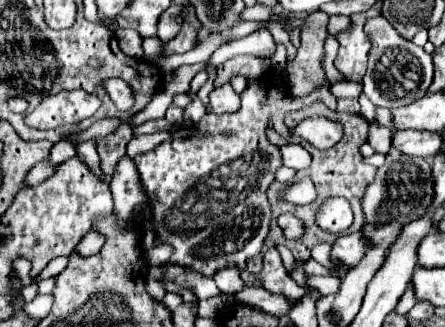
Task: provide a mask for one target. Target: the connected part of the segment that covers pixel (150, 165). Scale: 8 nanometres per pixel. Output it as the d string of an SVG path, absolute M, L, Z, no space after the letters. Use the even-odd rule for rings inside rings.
M263 81L249 83L247 91L241 95L241 109L237 113L203 115L197 129L209 133L207 137L161 143L153 151L133 159L141 185L153 205L155 235L161 243L173 247L169 263L195 269L205 277L213 277L225 267L237 267L247 285L261 281L263 289L283 295L291 305L305 295L305 287L297 285L285 271L277 249L265 253L263 271L259 275L251 275L245 261L261 251L263 239L267 237L271 207L265 191L275 181L275 171L283 165L279 147L269 143L265 135L267 127L263 125L271 123L269 113L273 113L271 119L277 123L289 105L292 111L299 110L318 99L335 111L337 99L329 87L327 83L307 97L296 99L281 85L267 85ZM225 133L231 135L225 137Z

